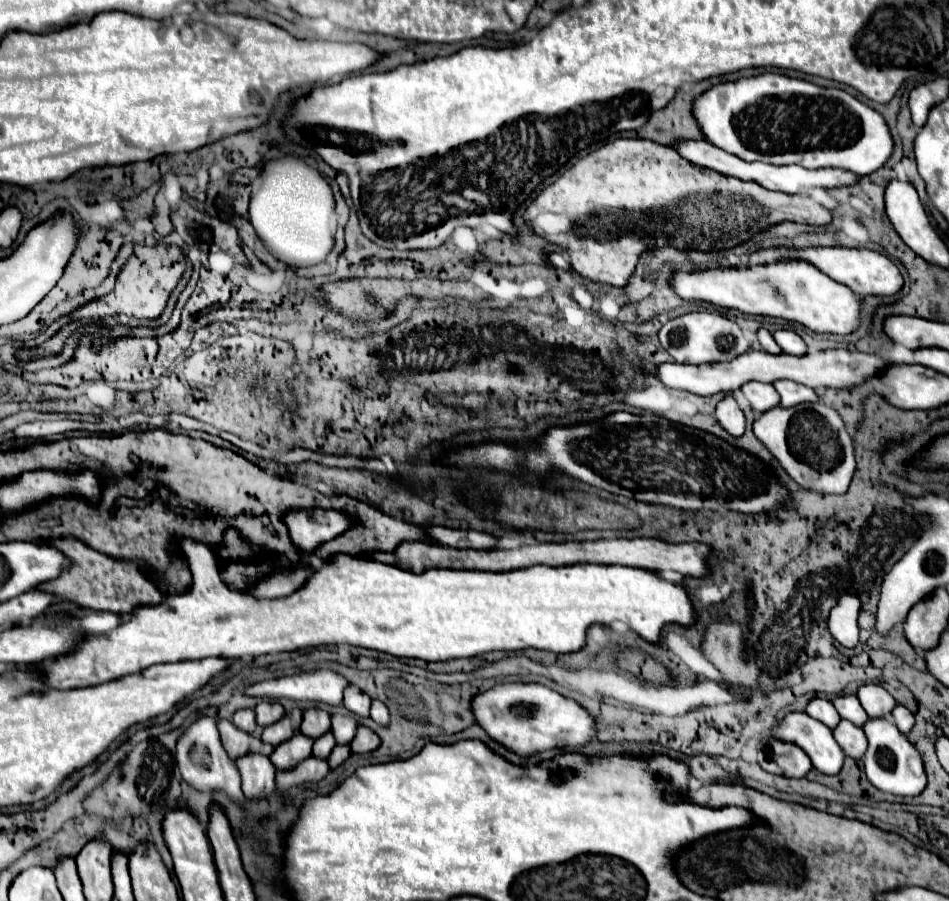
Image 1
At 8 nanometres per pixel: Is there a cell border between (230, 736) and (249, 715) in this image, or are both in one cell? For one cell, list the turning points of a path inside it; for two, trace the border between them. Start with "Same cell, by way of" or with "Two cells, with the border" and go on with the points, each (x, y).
Two cells, with the border (231, 720), (232, 723), (243, 732), (248, 732), (249, 734), (256, 734), (257, 732), (259, 732)

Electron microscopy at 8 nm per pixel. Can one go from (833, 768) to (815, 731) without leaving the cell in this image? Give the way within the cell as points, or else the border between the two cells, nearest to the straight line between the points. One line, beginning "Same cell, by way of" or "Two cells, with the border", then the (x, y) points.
Same cell, by way of (822, 750)

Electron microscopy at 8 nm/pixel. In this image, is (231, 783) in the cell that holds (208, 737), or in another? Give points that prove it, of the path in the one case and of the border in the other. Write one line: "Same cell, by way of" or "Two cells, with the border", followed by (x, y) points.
Same cell, by way of (226, 767)

